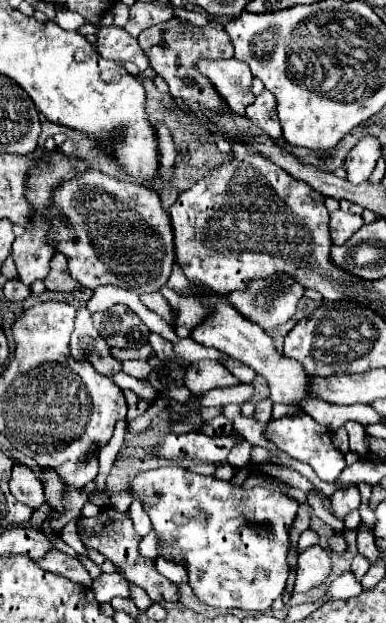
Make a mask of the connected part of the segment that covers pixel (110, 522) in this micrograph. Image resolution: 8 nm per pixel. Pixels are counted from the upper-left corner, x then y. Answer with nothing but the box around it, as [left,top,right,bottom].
[77,507,179,603]

